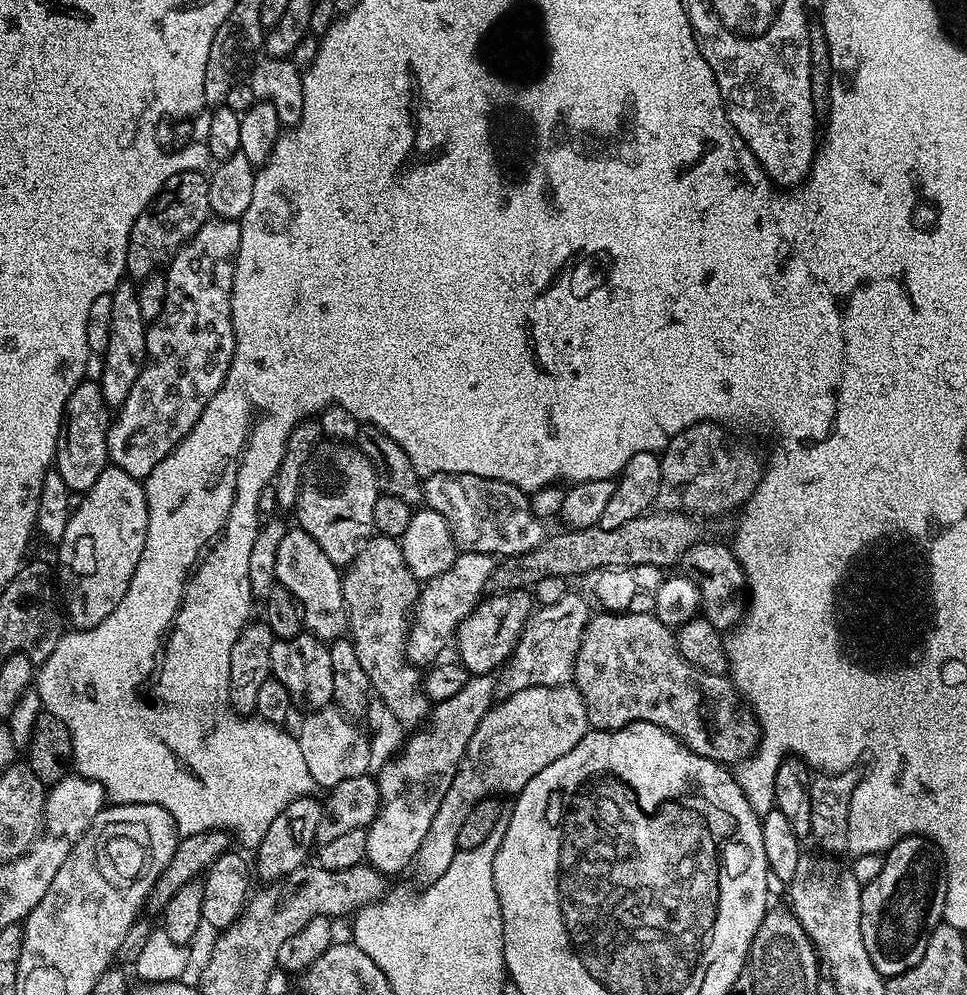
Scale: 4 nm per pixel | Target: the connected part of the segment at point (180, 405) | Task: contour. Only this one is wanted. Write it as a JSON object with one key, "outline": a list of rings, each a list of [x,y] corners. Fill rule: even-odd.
{"outline":[[[210,218],[201,226],[198,234],[191,236],[185,244],[172,253],[172,261],[166,265],[166,296],[164,308],[161,310],[160,316],[148,324],[148,333],[146,334],[146,354],[148,358],[144,361],[144,369],[138,374],[134,386],[130,386],[130,394],[126,394],[126,402],[120,404],[118,409],[118,415],[120,417],[117,420],[115,417],[108,425],[109,461],[115,467],[126,470],[126,474],[137,478],[145,478],[144,476],[148,475],[148,477],[151,477],[163,465],[160,463],[163,460],[165,463],[171,457],[173,448],[184,439],[186,434],[190,434],[190,430],[198,422],[202,410],[210,402],[210,398],[214,398],[214,394],[222,386],[222,382],[230,370],[230,362],[234,358],[234,346],[236,345],[236,335],[234,334],[234,326],[232,325],[232,298],[234,295],[234,285],[238,271],[238,257],[241,247],[242,228],[237,221]]]}

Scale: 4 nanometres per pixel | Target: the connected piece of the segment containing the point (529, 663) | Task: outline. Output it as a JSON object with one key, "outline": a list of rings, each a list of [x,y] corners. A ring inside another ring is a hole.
{"outline":[[[570,590],[559,602],[554,602],[554,606],[540,606],[533,611],[503,669],[502,688],[505,688],[505,693],[511,694],[534,686],[566,684],[573,679],[576,651],[590,619],[588,607],[589,601],[579,591]]]}

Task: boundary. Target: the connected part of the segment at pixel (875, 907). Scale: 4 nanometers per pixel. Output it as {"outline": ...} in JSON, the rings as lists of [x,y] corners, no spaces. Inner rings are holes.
{"outline":[[[904,836],[892,848],[889,848],[884,856],[884,865],[878,873],[878,878],[874,878],[874,882],[863,885],[860,889],[860,897],[862,898],[862,942],[866,942],[866,954],[870,954],[870,962],[874,962],[874,966],[880,971],[881,976],[887,978],[897,976],[906,970],[910,970],[910,966],[914,966],[918,962],[918,958],[922,958],[922,953],[926,950],[926,942],[930,938],[930,934],[936,929],[937,924],[941,923],[944,914],[944,903],[946,902],[946,882],[948,881],[948,873],[944,871],[944,857],[940,854],[940,849],[932,843],[931,840],[925,840],[923,836]]]}

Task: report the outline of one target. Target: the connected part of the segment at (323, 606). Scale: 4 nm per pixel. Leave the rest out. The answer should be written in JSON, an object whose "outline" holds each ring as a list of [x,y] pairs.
{"outline":[[[292,526],[285,531],[282,542],[278,545],[278,552],[274,554],[274,570],[277,583],[288,590],[299,604],[303,627],[311,635],[325,642],[331,642],[341,639],[348,632],[348,611],[342,594],[341,569],[334,562],[330,562],[326,554],[322,554],[322,548],[318,546],[318,542],[314,542],[314,538],[310,538],[310,534],[306,534],[306,530]]]}

